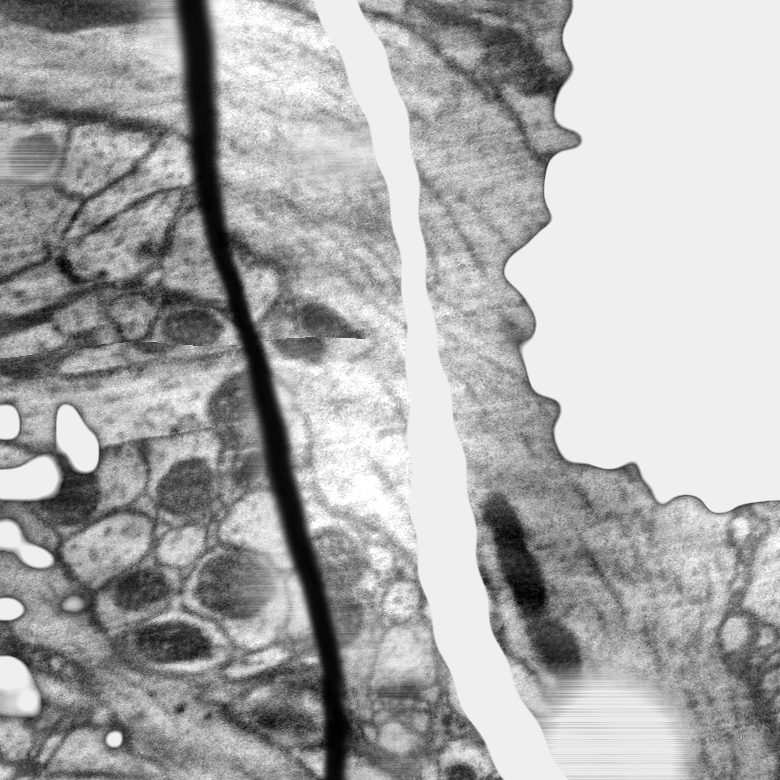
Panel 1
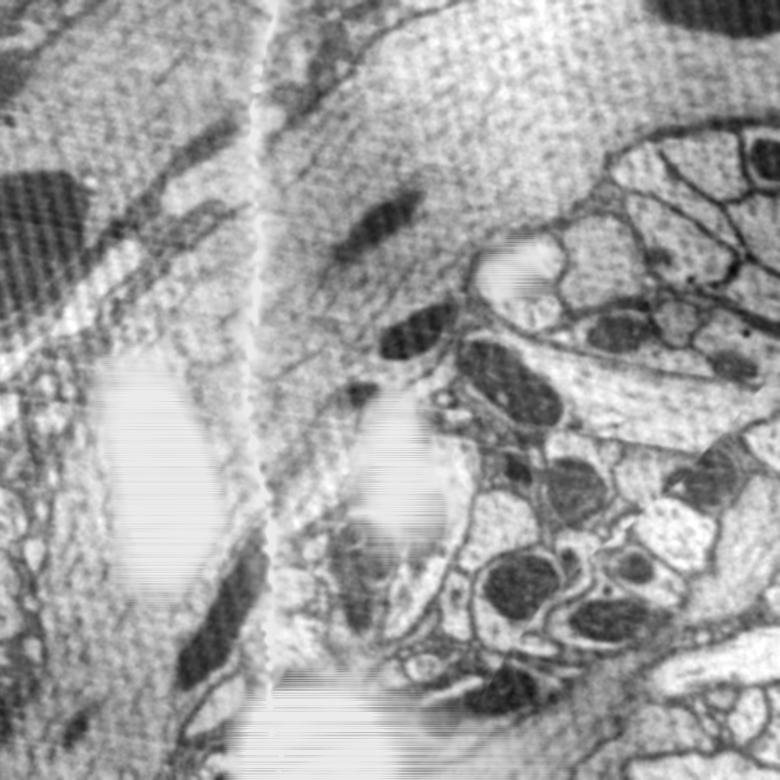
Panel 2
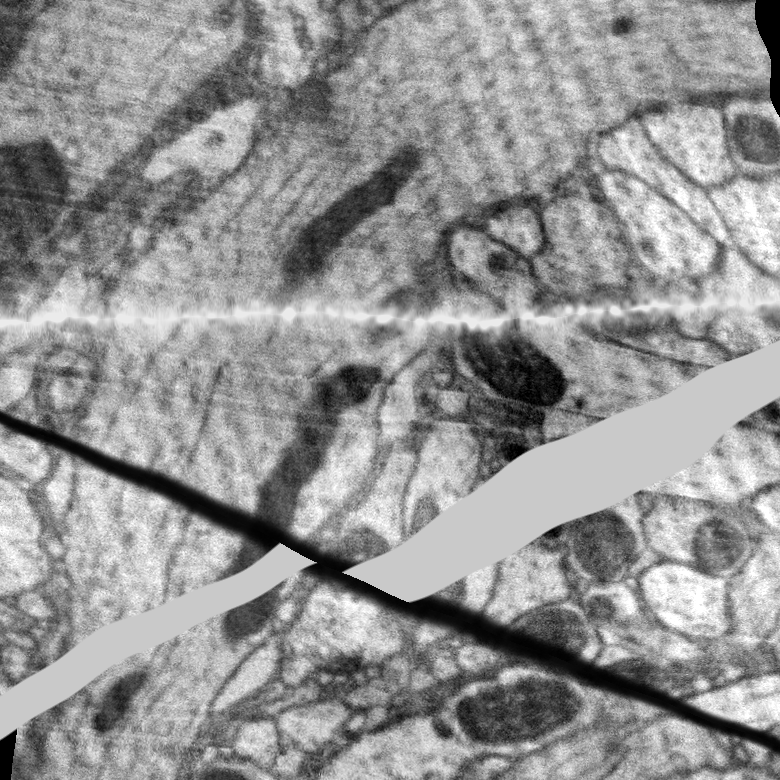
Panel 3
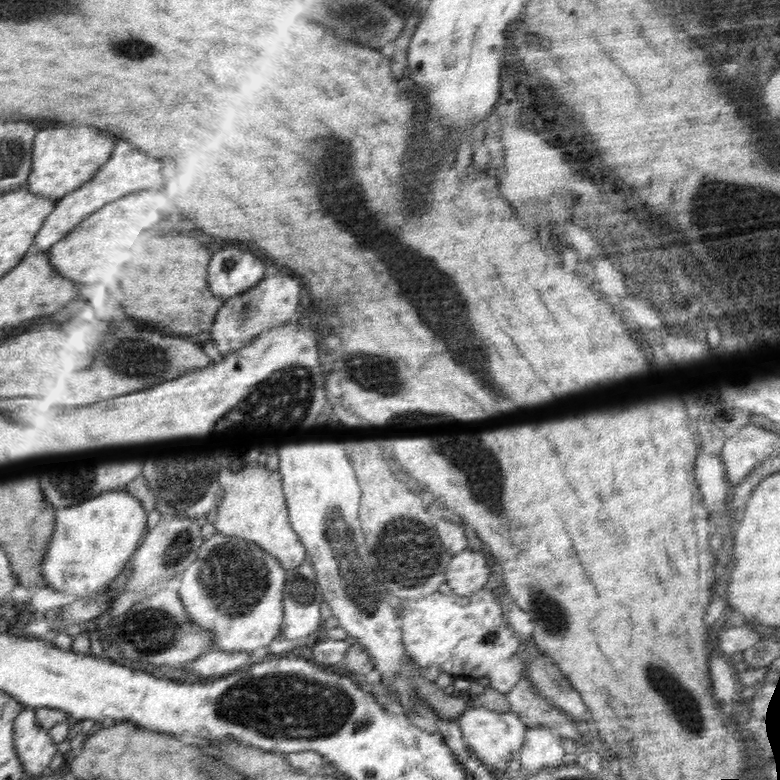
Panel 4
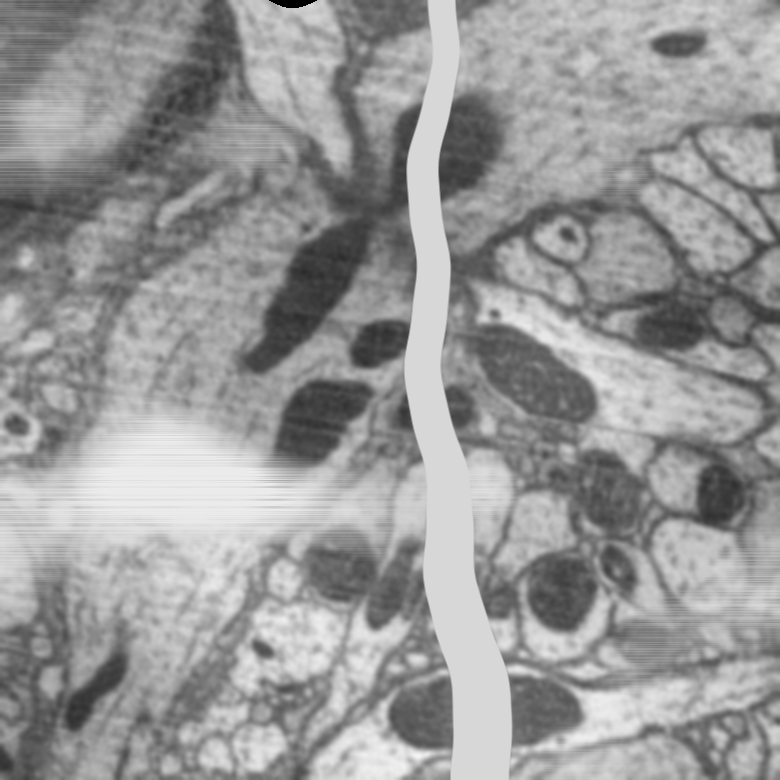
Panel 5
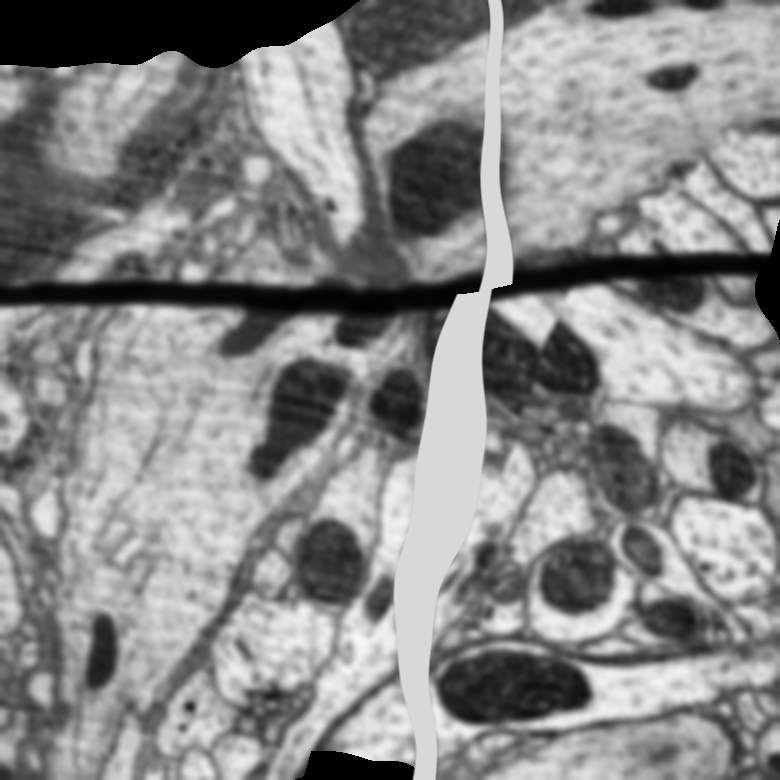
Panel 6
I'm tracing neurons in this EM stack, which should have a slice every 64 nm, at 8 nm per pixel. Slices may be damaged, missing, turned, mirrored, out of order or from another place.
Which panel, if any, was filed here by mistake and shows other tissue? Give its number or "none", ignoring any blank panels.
none

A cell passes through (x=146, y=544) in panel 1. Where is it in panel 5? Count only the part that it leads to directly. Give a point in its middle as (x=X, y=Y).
(x=707, y=568)

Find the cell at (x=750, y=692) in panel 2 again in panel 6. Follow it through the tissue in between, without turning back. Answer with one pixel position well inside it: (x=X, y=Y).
(x=778, y=751)

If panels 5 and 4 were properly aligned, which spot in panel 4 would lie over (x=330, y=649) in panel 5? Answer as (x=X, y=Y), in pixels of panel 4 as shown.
(x=418, y=638)

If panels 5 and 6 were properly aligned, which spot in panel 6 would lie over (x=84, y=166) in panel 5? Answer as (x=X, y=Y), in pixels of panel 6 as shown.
(x=84, y=206)

